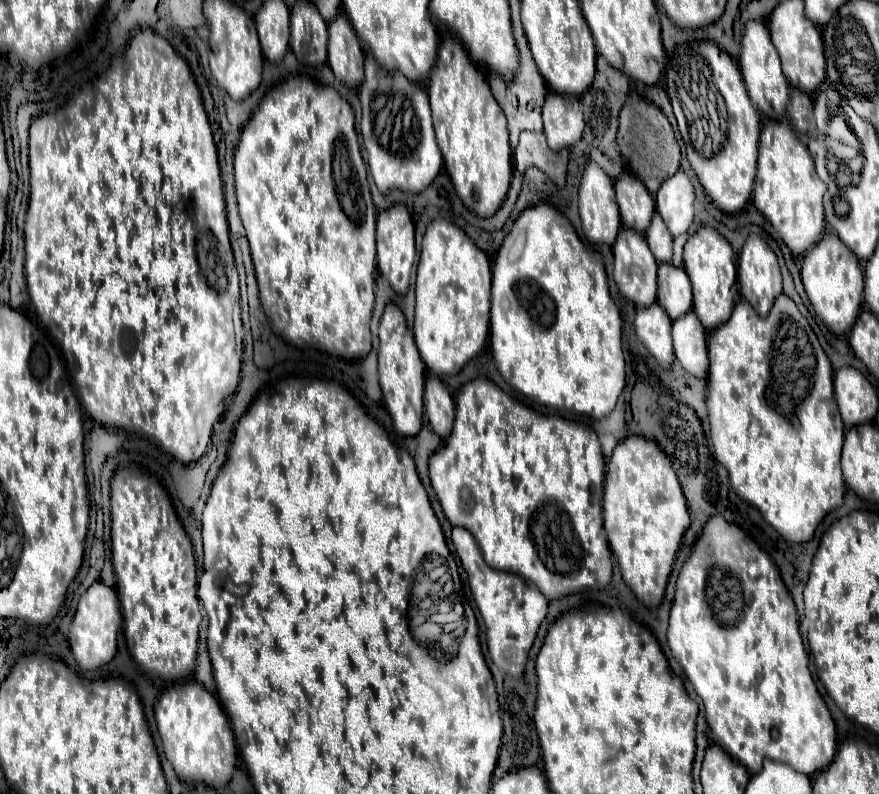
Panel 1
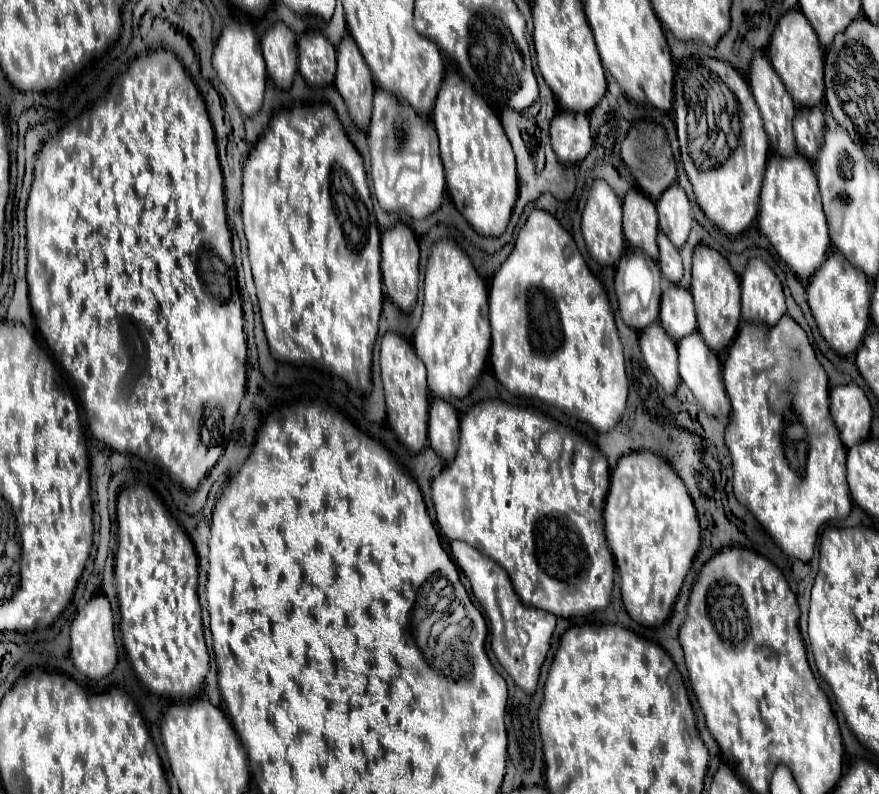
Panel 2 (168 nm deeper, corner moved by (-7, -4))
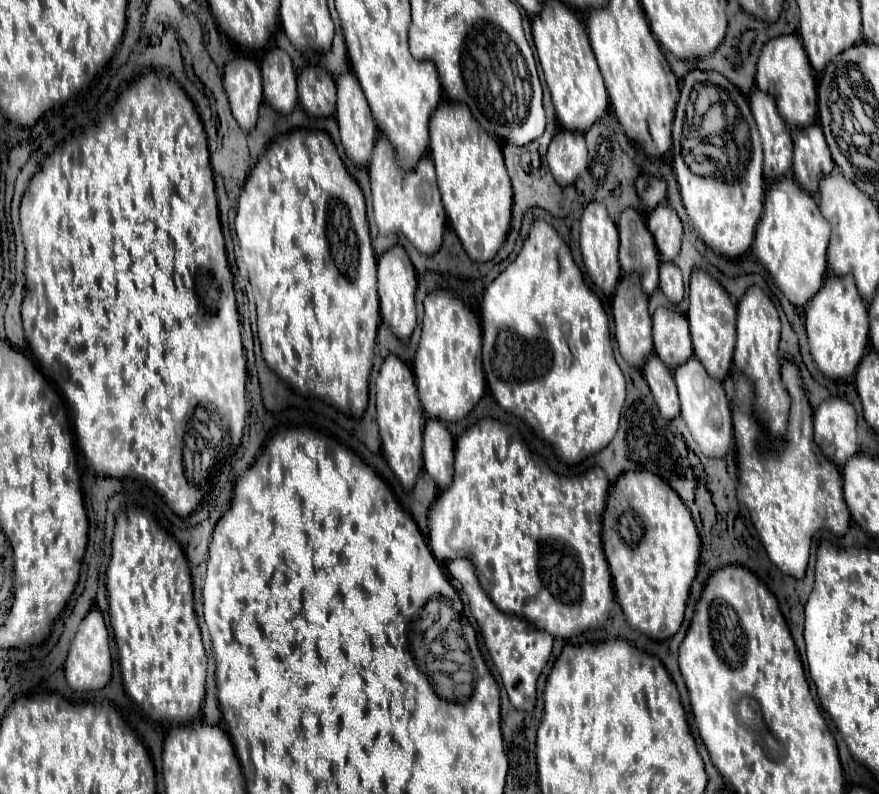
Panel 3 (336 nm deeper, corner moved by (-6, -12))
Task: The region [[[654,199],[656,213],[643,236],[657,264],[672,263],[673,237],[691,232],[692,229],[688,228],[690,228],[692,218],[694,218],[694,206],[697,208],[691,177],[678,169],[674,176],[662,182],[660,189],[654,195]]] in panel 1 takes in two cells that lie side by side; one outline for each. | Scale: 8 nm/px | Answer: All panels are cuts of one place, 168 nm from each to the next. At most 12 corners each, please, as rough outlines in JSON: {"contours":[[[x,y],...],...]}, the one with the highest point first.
{"contours":[[[682,170],[660,185],[656,213],[672,237],[690,233],[693,181]],[[658,213],[643,236],[657,264],[672,263],[673,237]]]}

